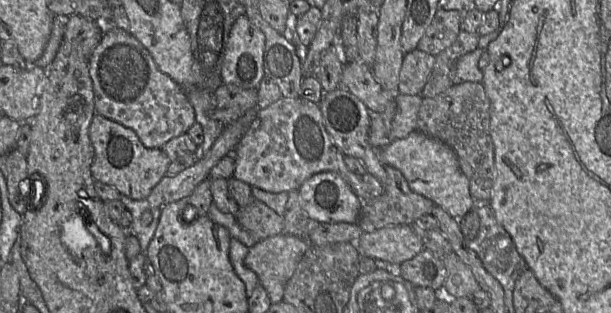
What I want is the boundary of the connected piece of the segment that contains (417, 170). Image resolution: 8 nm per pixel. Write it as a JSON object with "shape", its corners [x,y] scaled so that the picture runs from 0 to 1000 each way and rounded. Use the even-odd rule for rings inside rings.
{"shape":[[[679,415],[664,441],[619,479],[619,505],[624,521],[653,543],[676,613],[707,639],[743,700],[755,696],[777,658],[766,569],[753,540],[746,489],[720,447]]]}

